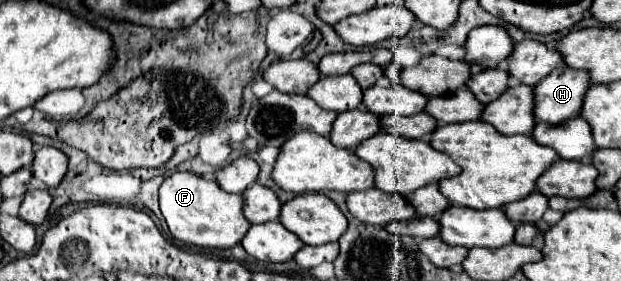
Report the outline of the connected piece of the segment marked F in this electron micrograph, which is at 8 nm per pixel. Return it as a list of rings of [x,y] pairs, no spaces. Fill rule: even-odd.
[[[176,171],[170,177],[164,179],[160,185],[160,211],[168,223],[170,233],[184,243],[192,243],[198,247],[210,247],[210,249],[230,249],[242,241],[246,231],[250,229],[250,221],[244,217],[242,209],[242,195],[240,193],[228,193],[222,191],[216,181],[206,181],[204,177],[190,173],[190,171]]]

